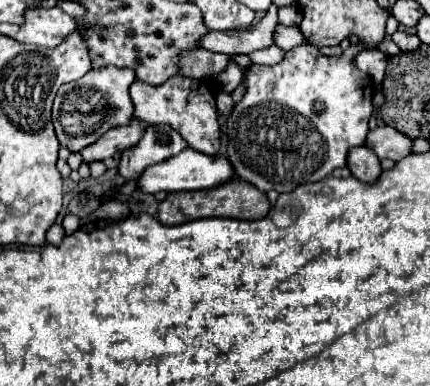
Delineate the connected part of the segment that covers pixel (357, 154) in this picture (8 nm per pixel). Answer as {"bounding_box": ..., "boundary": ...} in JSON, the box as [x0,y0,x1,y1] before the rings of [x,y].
{"bounding_box":[347,147,383,183],"boundary":[[[367,147],[351,149],[347,165],[349,165],[353,177],[357,177],[363,183],[375,183],[383,171],[377,155],[371,153]]]}

